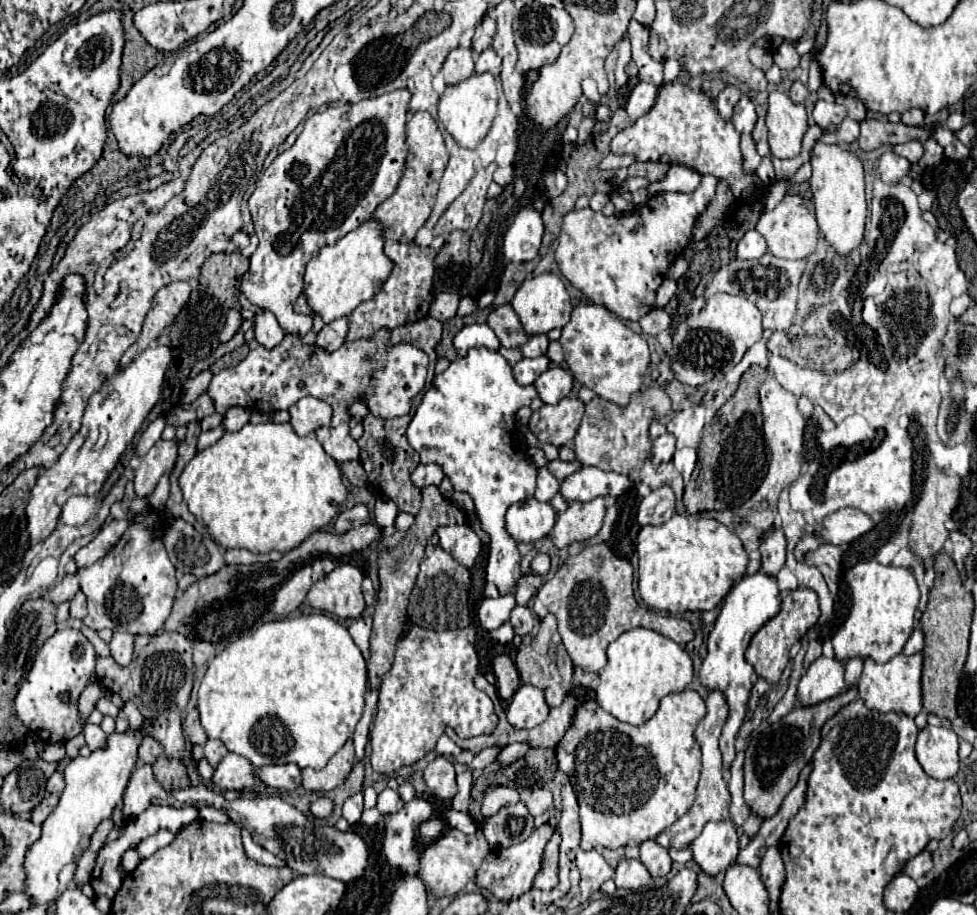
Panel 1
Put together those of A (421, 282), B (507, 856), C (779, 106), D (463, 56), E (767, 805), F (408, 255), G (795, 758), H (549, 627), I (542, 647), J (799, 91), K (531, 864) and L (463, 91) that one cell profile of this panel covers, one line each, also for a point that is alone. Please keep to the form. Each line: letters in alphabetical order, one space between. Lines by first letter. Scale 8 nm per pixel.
A F
B K
C
D
E G
H I
J
L

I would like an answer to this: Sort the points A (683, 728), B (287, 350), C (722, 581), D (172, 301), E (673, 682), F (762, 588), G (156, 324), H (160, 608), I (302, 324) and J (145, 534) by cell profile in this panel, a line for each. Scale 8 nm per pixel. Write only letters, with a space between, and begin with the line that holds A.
A
B
C
D G
E
F
H J
I

